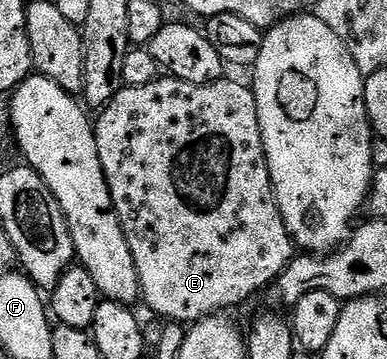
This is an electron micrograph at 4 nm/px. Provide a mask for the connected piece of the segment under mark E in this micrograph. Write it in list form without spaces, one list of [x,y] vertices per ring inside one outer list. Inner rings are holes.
[[[166,75],[148,83],[148,87],[123,87],[97,117],[93,122],[96,151],[100,151],[100,163],[108,179],[108,191],[112,195],[114,210],[118,212],[120,227],[128,239],[128,247],[132,247],[132,259],[136,259],[136,275],[140,275],[142,288],[141,300],[146,300],[147,307],[156,316],[164,317],[167,322],[193,323],[204,317],[222,315],[230,311],[226,309],[234,309],[237,305],[244,304],[249,297],[256,296],[261,289],[266,289],[269,285],[271,288],[277,282],[294,260],[296,246],[276,203],[274,184],[270,178],[268,159],[260,135],[260,119],[256,111],[254,90],[249,84],[241,85],[238,81],[223,79],[214,81],[211,85],[193,85]]]

